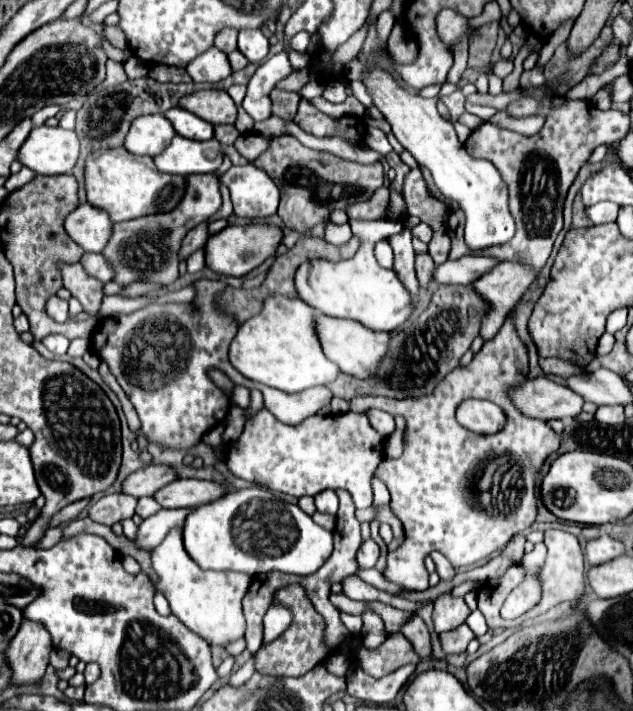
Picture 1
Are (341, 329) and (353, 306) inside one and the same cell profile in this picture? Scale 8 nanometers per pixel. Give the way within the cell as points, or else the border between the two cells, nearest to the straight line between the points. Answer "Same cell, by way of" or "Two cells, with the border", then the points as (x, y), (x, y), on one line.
Two cells, with the border (318, 314), (355, 320), (366, 326), (366, 328), (390, 334)

